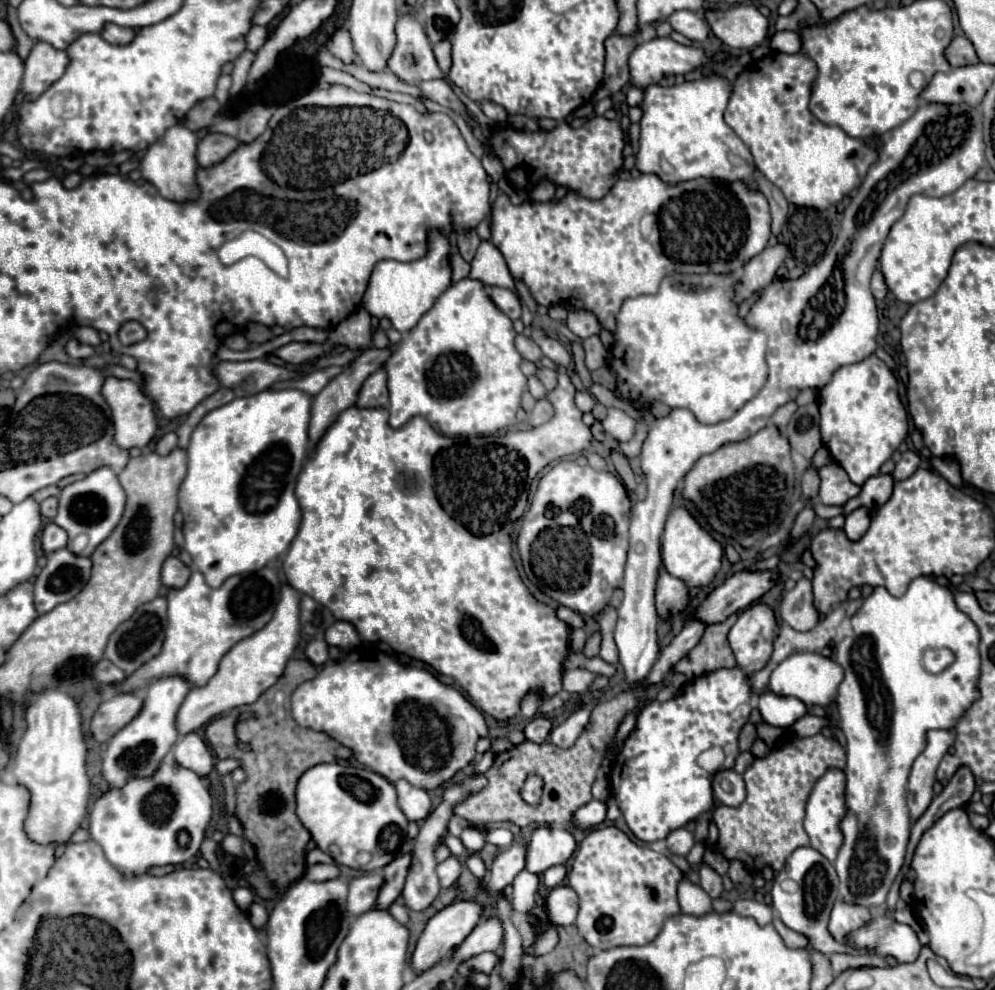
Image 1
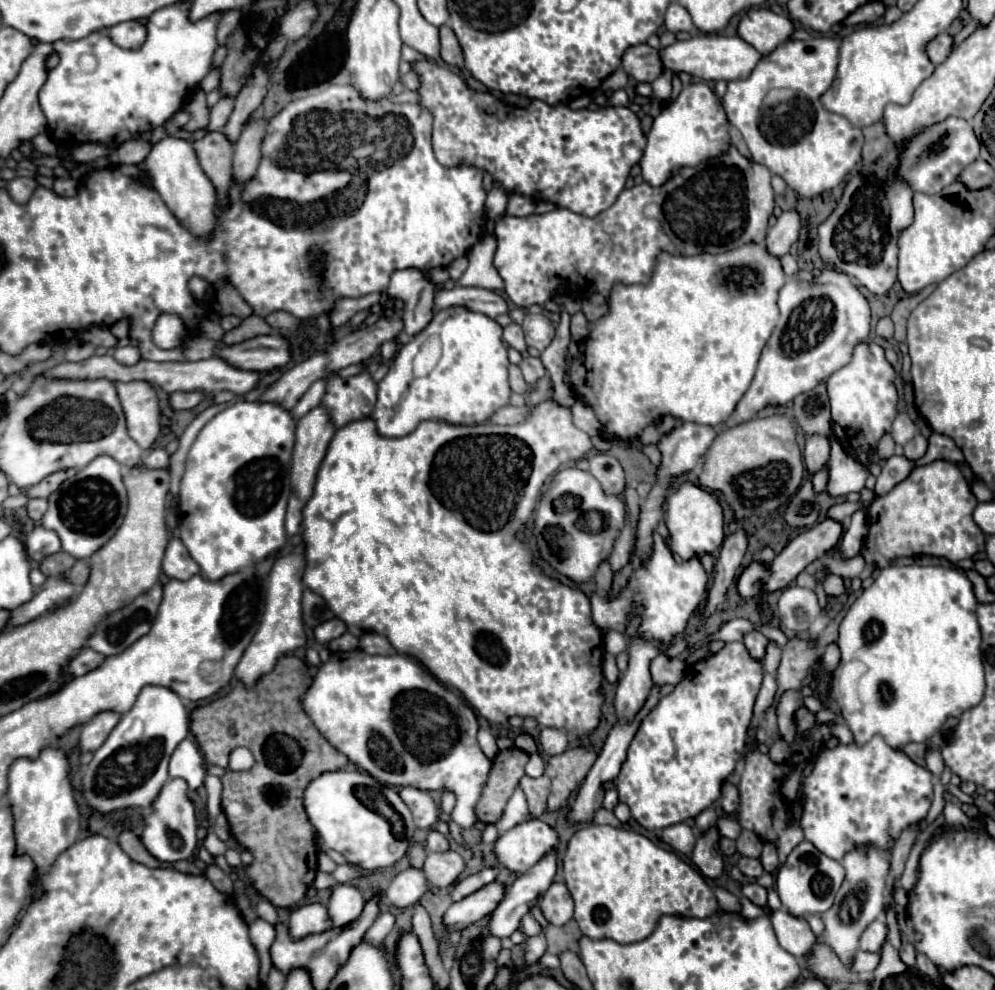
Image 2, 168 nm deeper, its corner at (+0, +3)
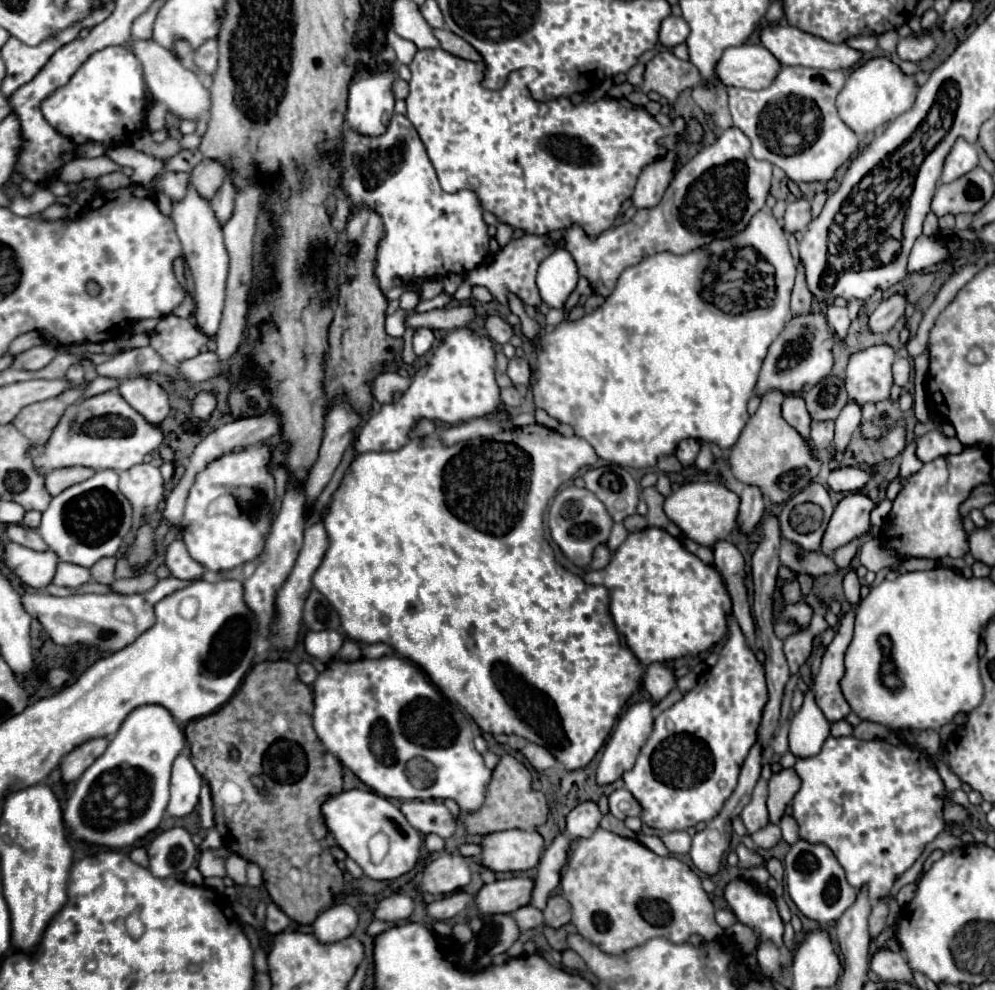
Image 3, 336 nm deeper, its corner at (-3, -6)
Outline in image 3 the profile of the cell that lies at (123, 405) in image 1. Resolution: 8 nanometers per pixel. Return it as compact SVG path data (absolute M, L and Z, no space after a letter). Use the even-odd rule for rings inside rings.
M131 378L119 386L119 392L151 426L159 426L169 414L167 394L155 380Z

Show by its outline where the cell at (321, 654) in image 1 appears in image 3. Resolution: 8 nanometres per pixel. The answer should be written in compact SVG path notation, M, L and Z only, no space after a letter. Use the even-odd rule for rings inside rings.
M301 662L297 670L299 670L299 678L301 678L305 684L313 684L313 682L315 682L315 678L317 678L317 670L313 668L311 662Z

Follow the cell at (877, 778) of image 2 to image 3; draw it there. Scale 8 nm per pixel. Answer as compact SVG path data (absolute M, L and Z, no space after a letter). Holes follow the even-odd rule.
M829 736L829 738L825 740L825 744L823 744L823 750L821 750L817 756L797 760L797 764L795 764L793 768L795 768L795 772L797 772L799 778L801 778L801 788L799 788L799 792L793 796L793 802L791 802L791 804L793 804L793 816L795 816L797 824L799 824L799 836L801 836L803 840L807 840L807 842L813 842L813 844L815 844L815 842L827 844L827 846L831 848L831 852L835 854L835 858L839 860L839 864L845 868L849 884L851 884L853 888L861 888L863 884L867 884L867 886L869 886L869 898L871 898L871 900L877 900L877 898L885 896L885 894L891 890L893 882L895 882L905 870L909 870L909 868L913 866L913 862L921 856L923 848L925 848L941 830L945 830L945 828L949 828L949 826L953 826L953 824L965 824L967 828L979 826L977 822L965 822L965 810L961 810L959 806L955 806L955 804L949 800L949 796L947 796L947 792L945 792L945 788L943 788L943 782L941 782L941 778L939 778L939 774L937 774L933 762L931 762L931 756L925 754L925 752L921 752L919 748L911 748L911 746L905 746L905 744L903 744L903 746L891 746L891 744L887 744L885 740L857 740L857 738L853 738L853 736L843 736L843 738L831 738L831 736Z

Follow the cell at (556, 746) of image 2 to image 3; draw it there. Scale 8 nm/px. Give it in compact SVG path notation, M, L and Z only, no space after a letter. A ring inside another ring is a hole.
M527 744L523 748L523 756L537 768L537 770L547 770L551 766L557 764L557 760L553 758L553 754L549 750L545 750L545 746L537 746L537 744Z

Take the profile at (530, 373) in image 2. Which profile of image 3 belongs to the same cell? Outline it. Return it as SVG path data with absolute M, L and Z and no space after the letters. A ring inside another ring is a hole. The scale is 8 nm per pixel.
M513 358L509 360L509 370L507 370L509 378L513 380L515 386L529 386L531 384L531 368L529 362L525 358Z

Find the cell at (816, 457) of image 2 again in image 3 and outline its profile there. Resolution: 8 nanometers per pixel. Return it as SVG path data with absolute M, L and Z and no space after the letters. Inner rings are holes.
M811 422L811 440L819 452L825 452L833 442L833 422Z

